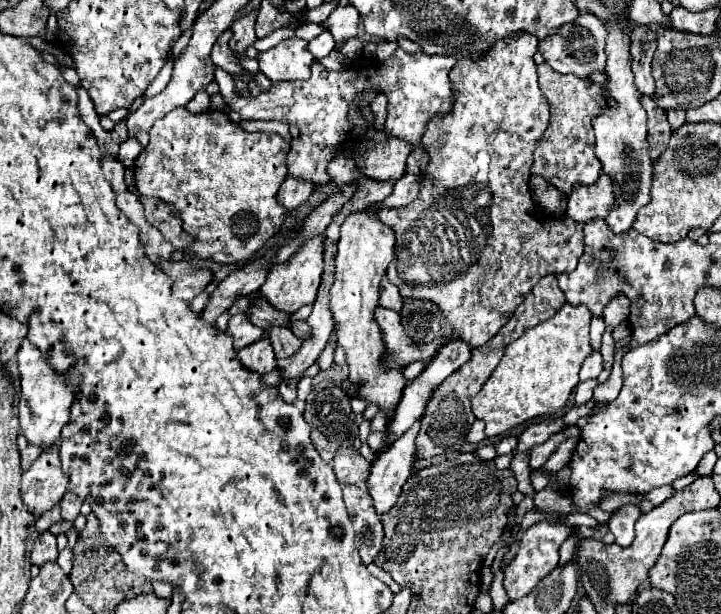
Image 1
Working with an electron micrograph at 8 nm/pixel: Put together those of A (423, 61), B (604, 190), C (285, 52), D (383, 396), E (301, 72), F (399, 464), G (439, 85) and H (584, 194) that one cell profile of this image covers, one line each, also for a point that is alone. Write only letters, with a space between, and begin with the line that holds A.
A G
B H
C E
D
F

